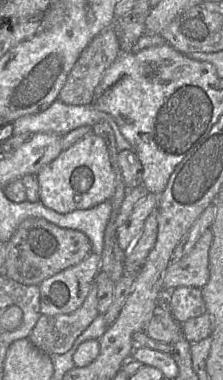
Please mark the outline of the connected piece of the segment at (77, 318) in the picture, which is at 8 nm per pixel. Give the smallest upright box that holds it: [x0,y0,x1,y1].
[28,281,98,355]

